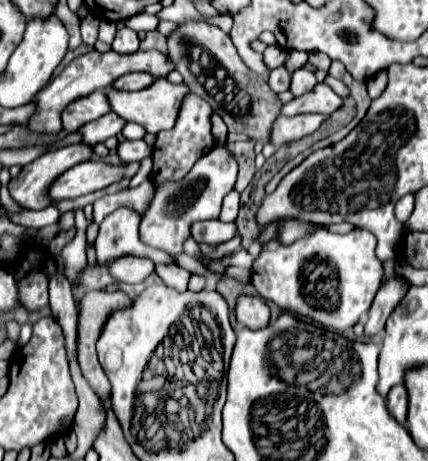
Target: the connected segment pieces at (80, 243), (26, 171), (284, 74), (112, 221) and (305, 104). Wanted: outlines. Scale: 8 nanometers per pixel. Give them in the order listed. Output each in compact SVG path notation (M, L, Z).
M77 210L77 214L75 214L76 234L61 251L61 258L65 260L65 276L71 278L73 282L77 280L79 272L87 266L86 229L88 225L89 222L83 214L83 210Z
M71 144L71 146L59 148L59 150L53 150L53 152L47 152L47 154L39 156L39 158L35 158L31 164L21 168L17 178L9 180L9 194L11 194L11 198L21 208L27 208L27 210L43 210L43 208L47 208L51 204L49 188L51 188L53 180L57 180L57 176L63 174L65 170L69 170L71 166L89 160L91 154L93 154L91 146L87 146L87 144Z
M279 66L279 68L275 68L275 70L271 70L269 72L269 86L271 86L271 90L273 92L285 92L285 90L289 90L289 84L291 84L291 74L287 72L287 68L285 66Z
M119 208L111 212L99 226L99 236L95 240L97 260L113 260L115 256L133 254L151 258L155 264L165 262L169 264L171 258L161 250L151 246L143 246L139 240L139 214L129 208Z
M317 84L311 92L287 102L283 106L285 116L305 114L305 112L319 112L319 114L333 114L343 106L343 98L337 96L327 84Z

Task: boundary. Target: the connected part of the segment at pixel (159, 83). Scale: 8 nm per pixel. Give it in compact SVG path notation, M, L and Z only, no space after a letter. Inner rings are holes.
M159 78L151 86L147 86L143 90L137 90L137 92L119 92L119 90L109 88L109 102L111 102L113 112L117 112L123 120L137 122L147 132L157 134L161 130L169 130L169 128L175 126L181 102L187 94L189 94L189 88L185 84L173 84L167 78Z

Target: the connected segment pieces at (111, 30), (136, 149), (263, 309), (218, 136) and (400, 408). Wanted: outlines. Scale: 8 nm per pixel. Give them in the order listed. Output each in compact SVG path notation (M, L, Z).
M101 20L101 26L99 26L99 40L105 42L105 44L111 44L113 38L115 38L115 22L107 22L107 20Z
M125 140L117 146L117 154L121 162L141 162L145 156L151 156L153 148L145 144L145 140Z
M239 296L235 302L235 318L251 330L259 330L269 322L269 308L259 296Z
M213 114L213 136L219 144L223 144L223 140L227 140L227 126L223 124L223 120L217 114Z
M397 384L395 388L389 390L387 394L387 410L391 412L391 416L395 416L395 420L399 424L405 424L405 416L407 416L407 390L403 384Z

